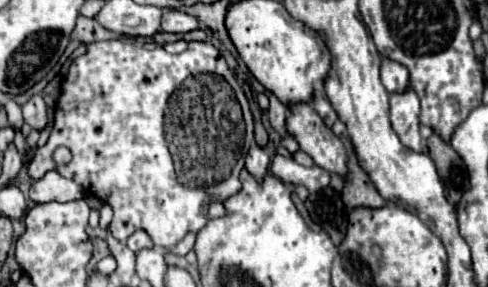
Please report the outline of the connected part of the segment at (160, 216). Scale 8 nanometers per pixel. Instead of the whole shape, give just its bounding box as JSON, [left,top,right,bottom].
[28,39,254,249]

